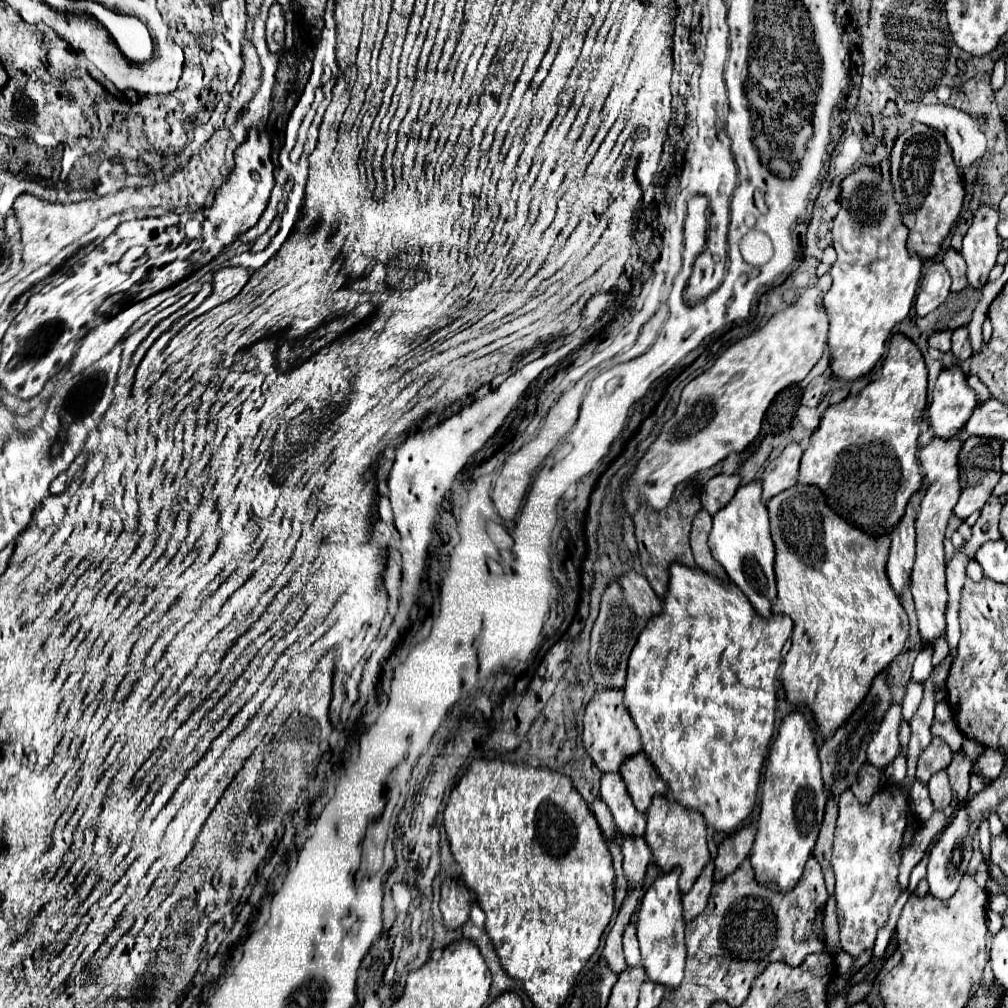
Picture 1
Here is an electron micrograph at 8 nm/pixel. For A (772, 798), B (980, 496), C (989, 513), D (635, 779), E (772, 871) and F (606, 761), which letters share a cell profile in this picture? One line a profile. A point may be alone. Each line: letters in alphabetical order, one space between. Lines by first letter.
A E
B
C
D
F

